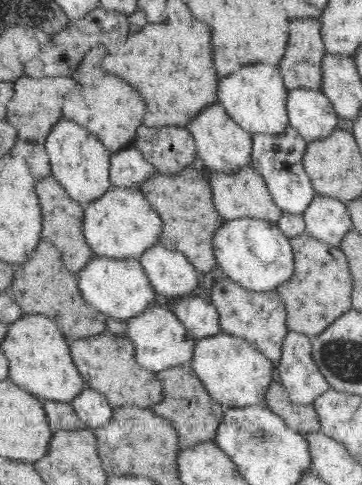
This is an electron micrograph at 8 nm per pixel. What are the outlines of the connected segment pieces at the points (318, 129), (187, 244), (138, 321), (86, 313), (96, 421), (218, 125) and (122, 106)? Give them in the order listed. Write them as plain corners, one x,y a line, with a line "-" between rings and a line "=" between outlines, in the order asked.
309,87
287,90
286,112
289,126
294,127
307,142
322,139
338,127
339,115
320,90
310,90
=
199,165
189,166
184,171
176,171
174,174
164,175
156,171
151,178
139,183
138,190
162,219
162,231
158,238
162,245
170,250
183,252
200,274
210,272
218,265
211,236
225,220
215,210
210,185
207,184
=
159,305
148,306
134,318
128,319
126,336
134,345
134,360
151,373
190,364
196,342
196,338
189,334
171,309
=
40,236
36,250
30,252
30,260
24,266
14,266
9,293
25,314
42,314
58,323
60,330
72,341
87,338
106,330
106,317
89,305
79,292
77,274
64,266
60,251
51,241
=
86,386
70,403
81,422
90,429
98,429
111,418
113,408
96,390
=
214,102
203,107
187,123
186,128
194,137
199,165
208,166
212,171
235,171
238,167
251,166
251,133
236,124
219,103
=
104,46
88,51
66,78
66,82
70,82
70,94
58,94
58,98
62,98
62,114
86,127
98,138
98,142
112,152
131,145
136,128
142,124
146,106
134,86
103,68
101,62
108,51

